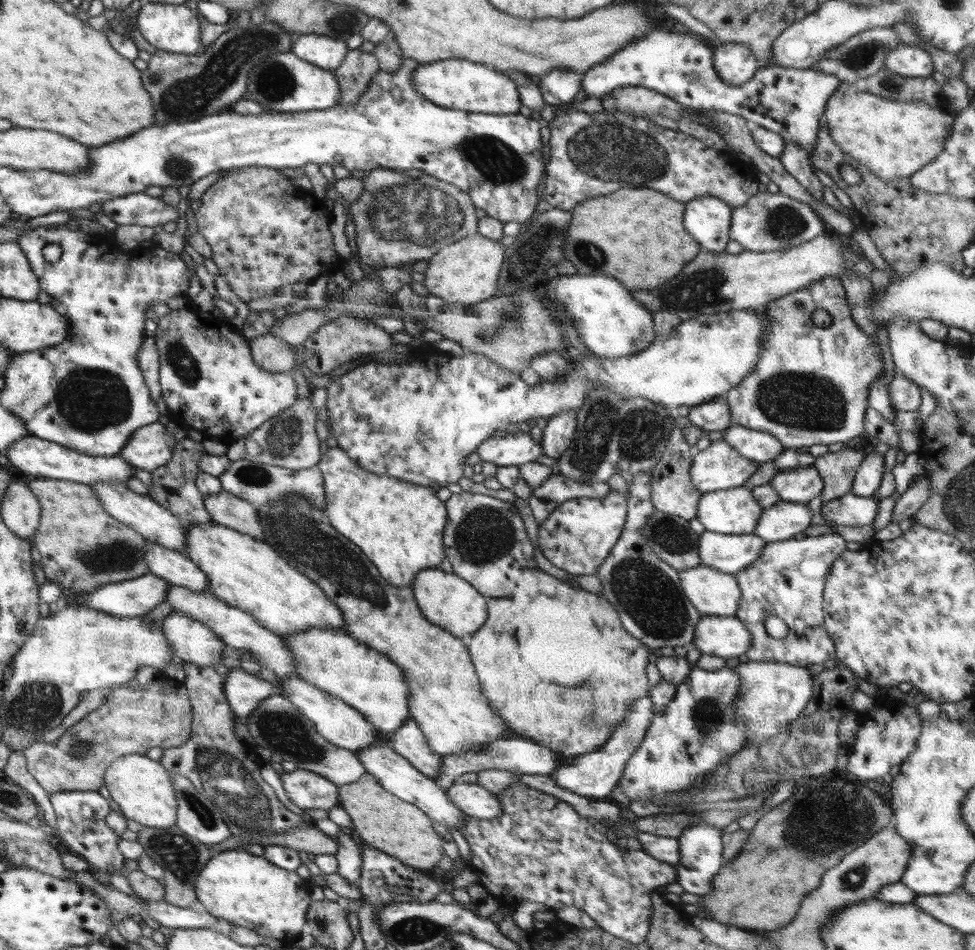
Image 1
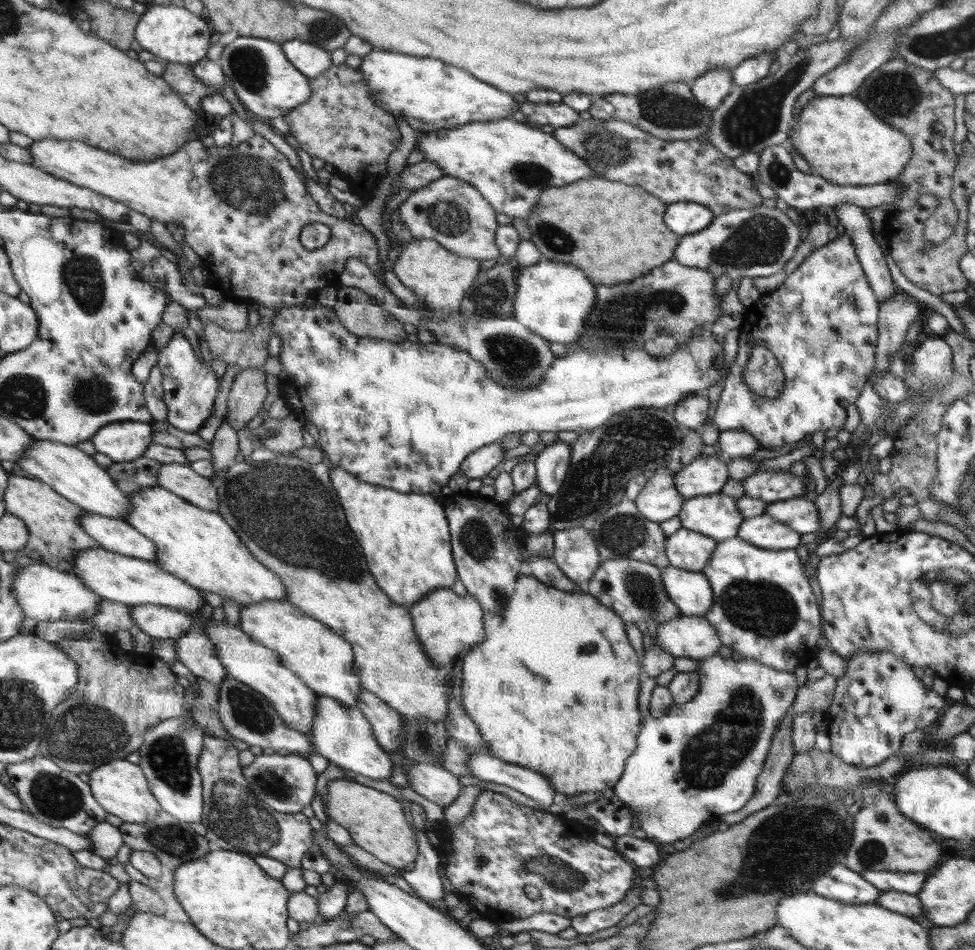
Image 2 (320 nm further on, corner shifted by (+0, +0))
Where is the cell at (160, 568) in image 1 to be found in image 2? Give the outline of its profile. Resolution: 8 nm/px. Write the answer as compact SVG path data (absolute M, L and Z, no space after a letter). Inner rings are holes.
M86 511L81 522L82 528L85 528L90 537L98 540L102 549L150 562L156 560L158 549L154 542L123 520Z

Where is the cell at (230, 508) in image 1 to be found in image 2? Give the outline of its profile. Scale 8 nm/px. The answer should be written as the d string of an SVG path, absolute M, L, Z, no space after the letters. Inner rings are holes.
M163 463L157 474L157 483L174 494L181 495L194 506L218 512L220 494L217 485L206 476L198 474L189 464Z

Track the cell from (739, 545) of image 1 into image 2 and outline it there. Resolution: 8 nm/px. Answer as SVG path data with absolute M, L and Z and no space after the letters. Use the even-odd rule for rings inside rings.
M682 527L666 538L666 558L678 569L701 572L716 546L718 541Z

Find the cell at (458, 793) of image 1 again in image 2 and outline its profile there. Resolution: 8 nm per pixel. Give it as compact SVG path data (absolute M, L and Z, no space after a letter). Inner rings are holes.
M412 763L407 770L407 783L416 794L442 808L456 802L463 789L457 775L436 764Z

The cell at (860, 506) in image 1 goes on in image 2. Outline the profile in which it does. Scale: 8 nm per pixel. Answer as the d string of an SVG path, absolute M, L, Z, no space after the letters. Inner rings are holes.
M804 496L771 502L765 513L800 534L820 532L818 509L814 501L809 501Z

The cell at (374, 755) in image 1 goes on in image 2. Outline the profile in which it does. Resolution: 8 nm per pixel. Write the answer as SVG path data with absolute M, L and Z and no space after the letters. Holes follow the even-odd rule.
M318 695L317 713L313 716L313 728L309 732L315 752L341 768L378 780L389 780L392 759L388 751L377 741L369 719L356 706L346 706L333 698Z

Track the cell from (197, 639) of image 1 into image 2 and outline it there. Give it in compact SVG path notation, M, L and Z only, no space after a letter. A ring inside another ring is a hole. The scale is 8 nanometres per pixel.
M158 604L132 605L130 616L146 634L161 639L176 640L194 626L190 615Z

